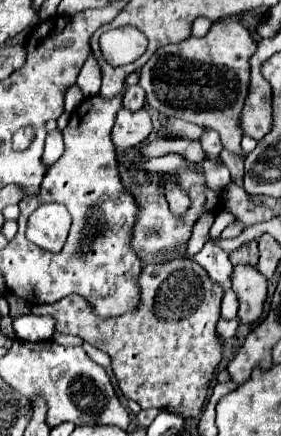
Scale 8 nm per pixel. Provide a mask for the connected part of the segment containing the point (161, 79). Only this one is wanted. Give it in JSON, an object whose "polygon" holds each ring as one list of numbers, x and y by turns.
{"polygon":[[223,19,211,25,209,33,205,37,189,37,175,45,161,47,153,59,145,63,141,69,139,85,147,93,147,103,157,109,165,117,179,117,183,121,211,127,221,135,221,143,231,153,243,153,241,149,241,129,239,125,239,111,245,101,245,91,249,87,249,55,255,51,255,41,249,35,249,31,239,23,231,19]]}

